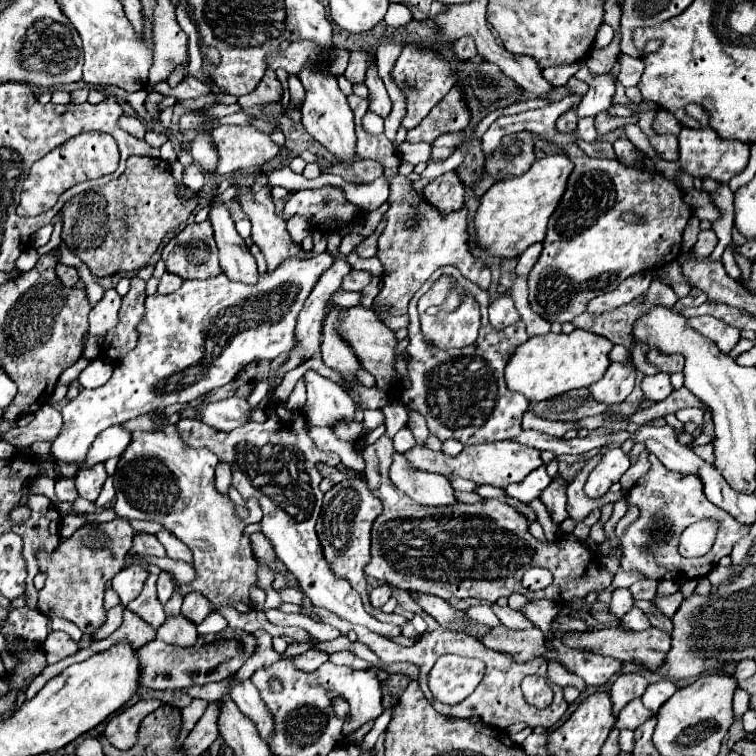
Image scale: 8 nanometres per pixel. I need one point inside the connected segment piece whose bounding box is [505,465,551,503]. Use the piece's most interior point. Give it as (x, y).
(529, 489)

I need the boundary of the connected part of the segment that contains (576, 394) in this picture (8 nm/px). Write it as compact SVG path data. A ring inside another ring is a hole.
M575 389L571 393L563 393L551 401L529 403L529 411L547 421L579 421L589 415L599 415L607 409L607 405L599 405L587 397L587 389Z

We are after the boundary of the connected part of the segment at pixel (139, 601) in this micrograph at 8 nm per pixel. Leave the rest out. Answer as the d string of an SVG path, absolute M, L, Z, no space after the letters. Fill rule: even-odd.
M149 575L141 595L137 599L133 599L127 605L127 609L133 611L135 615L139 615L153 629L159 629L165 621L165 613L163 613L163 605L159 605L159 599L155 599L155 581L157 581L157 575Z

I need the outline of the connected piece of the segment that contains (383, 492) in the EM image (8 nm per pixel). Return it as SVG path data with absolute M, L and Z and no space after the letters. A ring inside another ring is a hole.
M381 435L373 445L363 449L363 457L367 463L365 467L367 487L383 505L383 513L373 521L371 527L371 561L365 565L365 575L381 579L399 589L429 593L441 599L477 597L477 599L487 599L491 603L495 603L499 597L509 597L511 593L521 593L527 599L543 597L549 601L557 601L559 595L563 601L569 601L573 597L585 597L589 591L603 591L613 581L613 575L603 571L597 565L597 561L589 557L589 549L585 549L583 543L573 533L559 537L555 543L541 543L529 533L527 519L499 499L487 499L487 501L483 499L473 505L455 503L447 507L417 505L403 491L391 485L391 479L387 477L391 455L393 455L393 441L385 435ZM531 567L549 569L553 573L553 583L547 589L535 593L523 589L521 577Z

